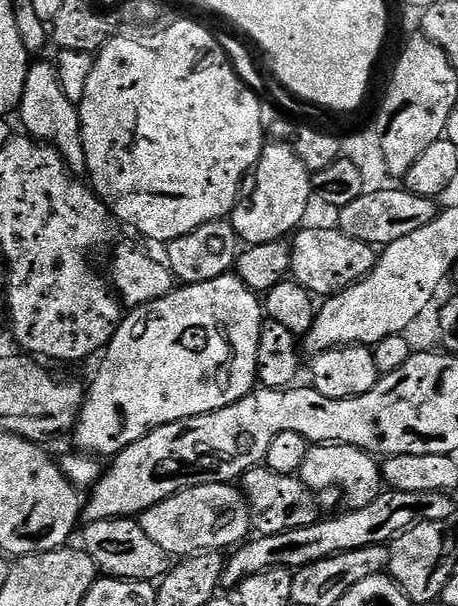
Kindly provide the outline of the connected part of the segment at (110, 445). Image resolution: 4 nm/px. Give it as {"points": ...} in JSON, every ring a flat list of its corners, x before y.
{"points":[[237,274,212,282,183,284,139,308,129,309,101,353,102,365,85,389,78,425,72,439,77,447,99,458,113,458,160,426,232,406,254,391,258,379,258,347,264,319,261,299]]}

